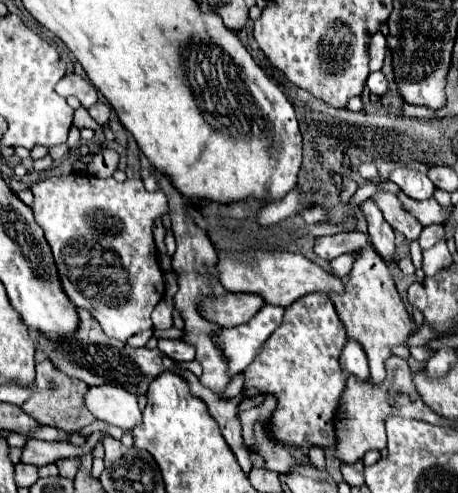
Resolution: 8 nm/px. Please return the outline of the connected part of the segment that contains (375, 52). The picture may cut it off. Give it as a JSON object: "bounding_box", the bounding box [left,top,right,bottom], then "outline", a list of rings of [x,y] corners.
{"bounding_box":[369,31,387,71],"outline":[[[377,31],[377,33],[371,37],[371,43],[369,43],[369,55],[371,55],[369,69],[371,69],[371,71],[379,71],[379,69],[381,69],[383,57],[385,57],[385,49],[387,49],[385,35],[383,35],[381,31]]]}

